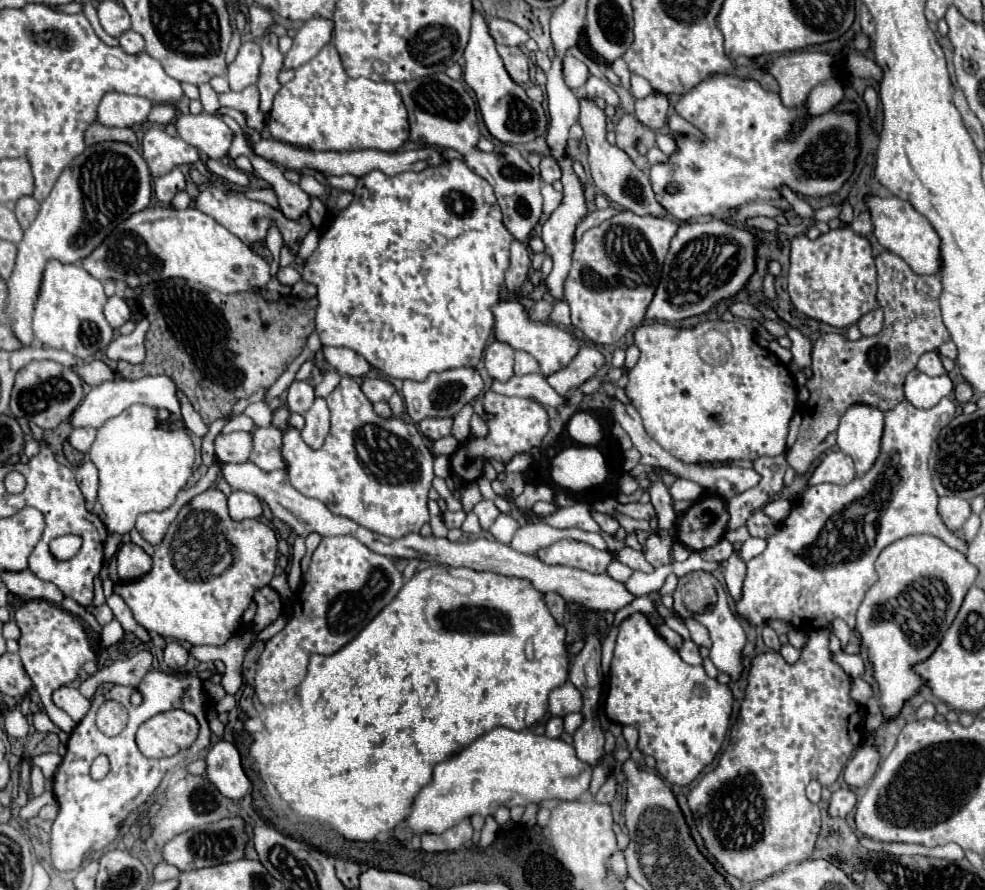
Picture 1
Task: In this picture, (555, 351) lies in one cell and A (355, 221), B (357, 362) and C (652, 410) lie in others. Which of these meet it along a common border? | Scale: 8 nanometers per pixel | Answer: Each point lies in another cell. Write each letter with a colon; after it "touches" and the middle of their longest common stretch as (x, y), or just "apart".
A: touches (494, 317)
B: apart
C: apart

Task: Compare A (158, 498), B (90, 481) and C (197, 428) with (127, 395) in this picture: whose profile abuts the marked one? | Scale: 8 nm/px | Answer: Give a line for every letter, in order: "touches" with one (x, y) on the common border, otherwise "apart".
A: touches (128, 408)
B: apart
C: touches (180, 407)

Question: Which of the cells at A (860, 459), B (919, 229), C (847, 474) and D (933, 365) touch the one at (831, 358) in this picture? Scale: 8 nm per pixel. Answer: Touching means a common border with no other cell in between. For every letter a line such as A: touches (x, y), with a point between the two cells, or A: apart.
A: touches (846, 410)
B: touches (908, 264)
C: touches (826, 452)
D: touches (923, 354)

